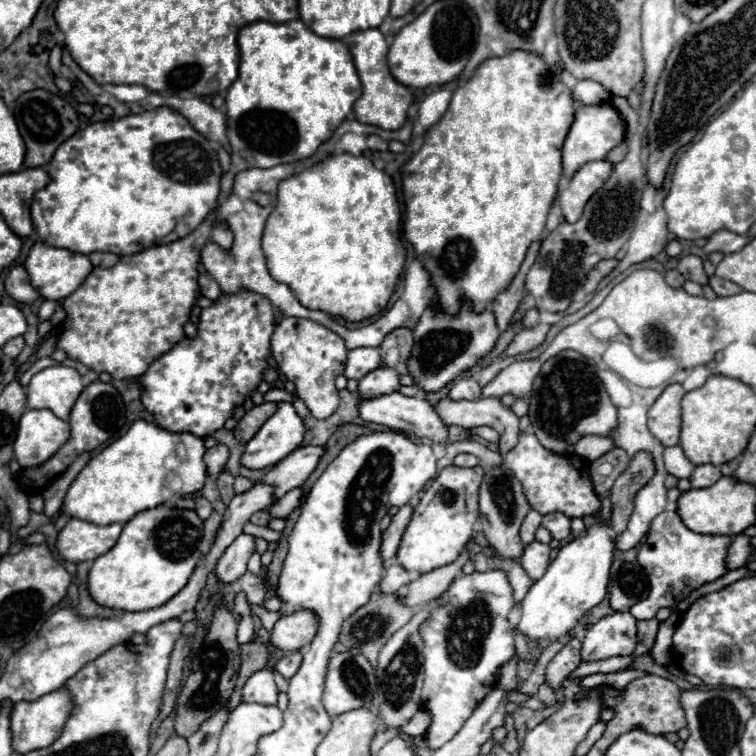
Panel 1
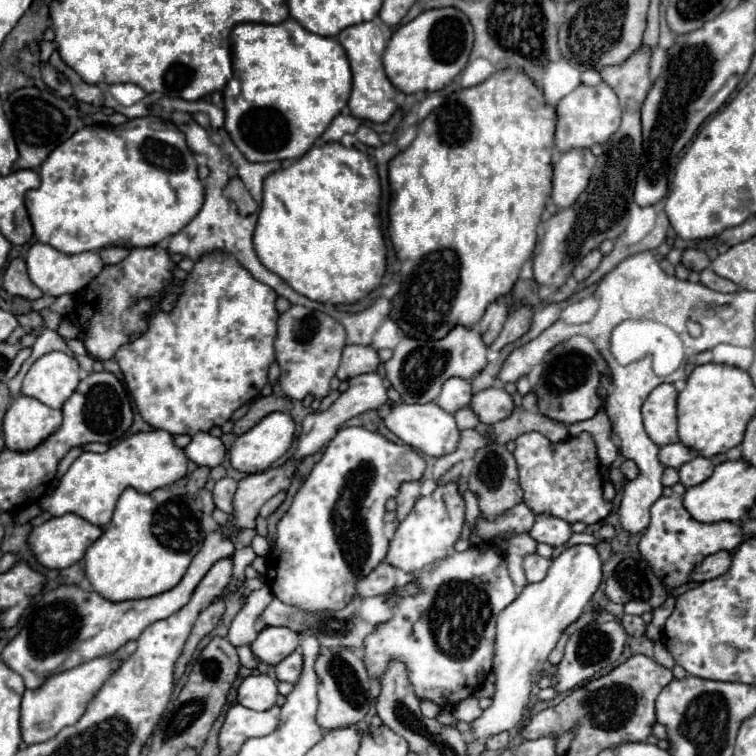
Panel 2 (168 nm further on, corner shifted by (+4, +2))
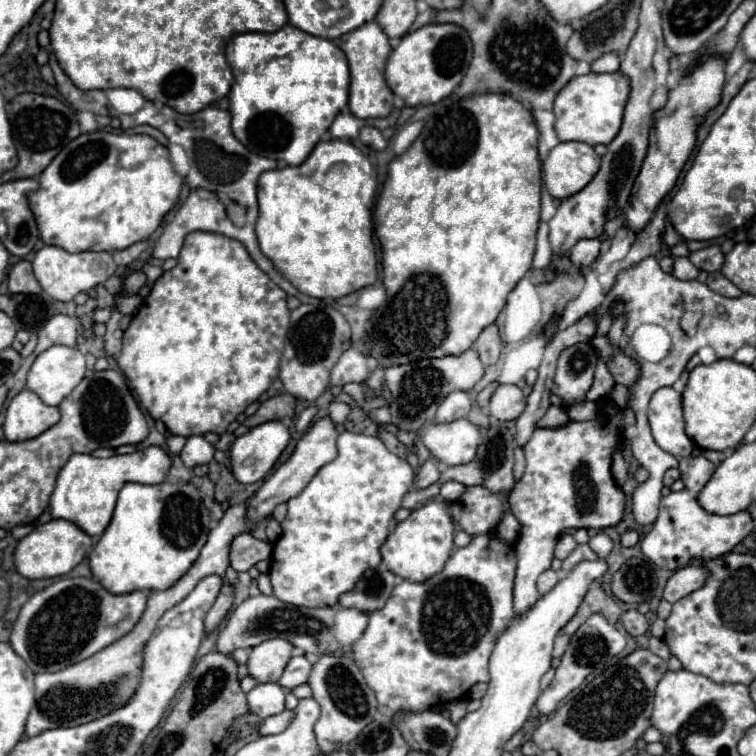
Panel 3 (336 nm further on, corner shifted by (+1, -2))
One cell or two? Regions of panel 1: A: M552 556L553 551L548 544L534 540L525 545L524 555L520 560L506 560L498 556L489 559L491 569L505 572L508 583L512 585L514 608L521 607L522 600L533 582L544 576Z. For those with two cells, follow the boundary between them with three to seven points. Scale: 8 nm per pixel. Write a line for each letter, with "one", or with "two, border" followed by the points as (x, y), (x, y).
A: two, border (514, 561), (524, 570), (534, 580)

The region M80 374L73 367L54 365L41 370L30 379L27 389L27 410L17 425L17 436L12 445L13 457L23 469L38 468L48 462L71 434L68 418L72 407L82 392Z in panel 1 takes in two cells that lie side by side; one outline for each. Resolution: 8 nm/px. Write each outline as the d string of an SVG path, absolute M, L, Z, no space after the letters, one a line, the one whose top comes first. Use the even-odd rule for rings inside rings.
M59 364L50 366L30 379L26 387L27 409L48 409L60 420L68 421L82 388L76 369Z
M27 409L17 425L13 457L23 469L38 468L66 444L70 434L68 422L50 410Z

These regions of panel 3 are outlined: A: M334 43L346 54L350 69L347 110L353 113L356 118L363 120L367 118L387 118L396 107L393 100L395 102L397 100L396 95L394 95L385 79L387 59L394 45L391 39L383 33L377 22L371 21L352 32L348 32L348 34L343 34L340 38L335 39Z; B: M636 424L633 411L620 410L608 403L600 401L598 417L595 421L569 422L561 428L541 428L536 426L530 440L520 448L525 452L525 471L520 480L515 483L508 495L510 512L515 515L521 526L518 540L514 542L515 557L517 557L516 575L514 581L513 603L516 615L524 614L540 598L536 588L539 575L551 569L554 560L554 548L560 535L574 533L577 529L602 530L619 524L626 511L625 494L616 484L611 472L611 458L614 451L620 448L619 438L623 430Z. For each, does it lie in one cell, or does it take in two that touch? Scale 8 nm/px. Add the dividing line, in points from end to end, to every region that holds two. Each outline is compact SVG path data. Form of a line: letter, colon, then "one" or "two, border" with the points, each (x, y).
A: one
B: one

